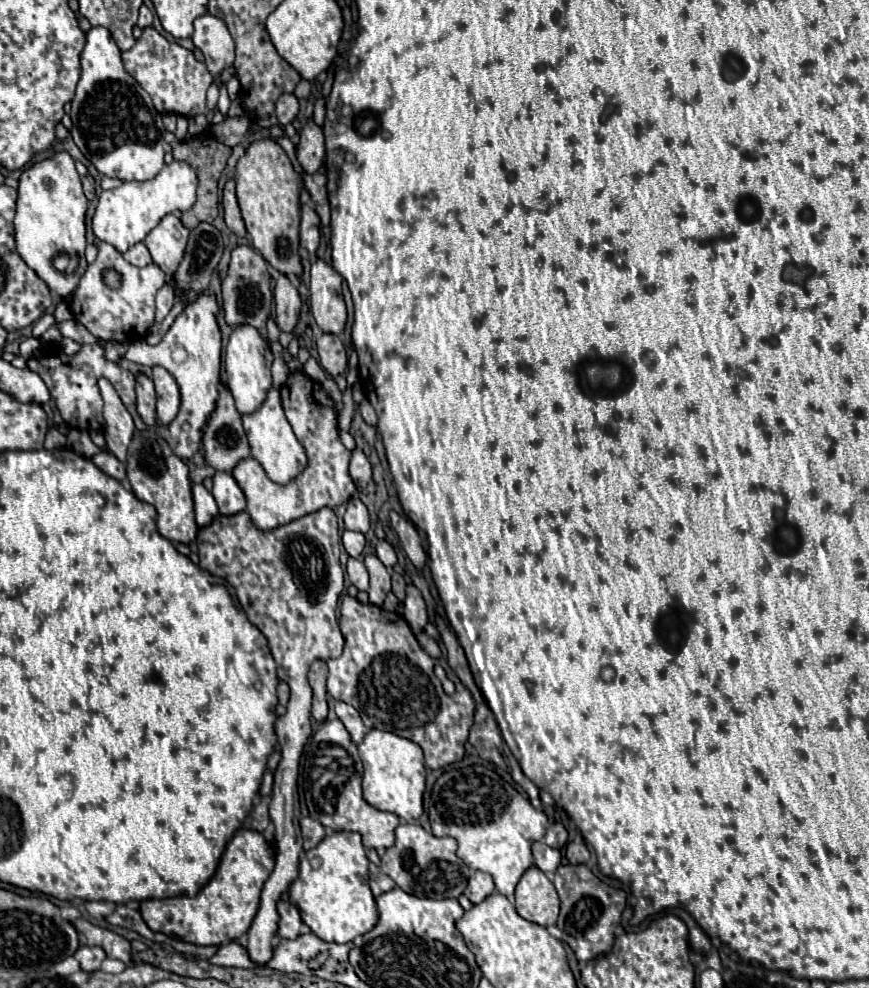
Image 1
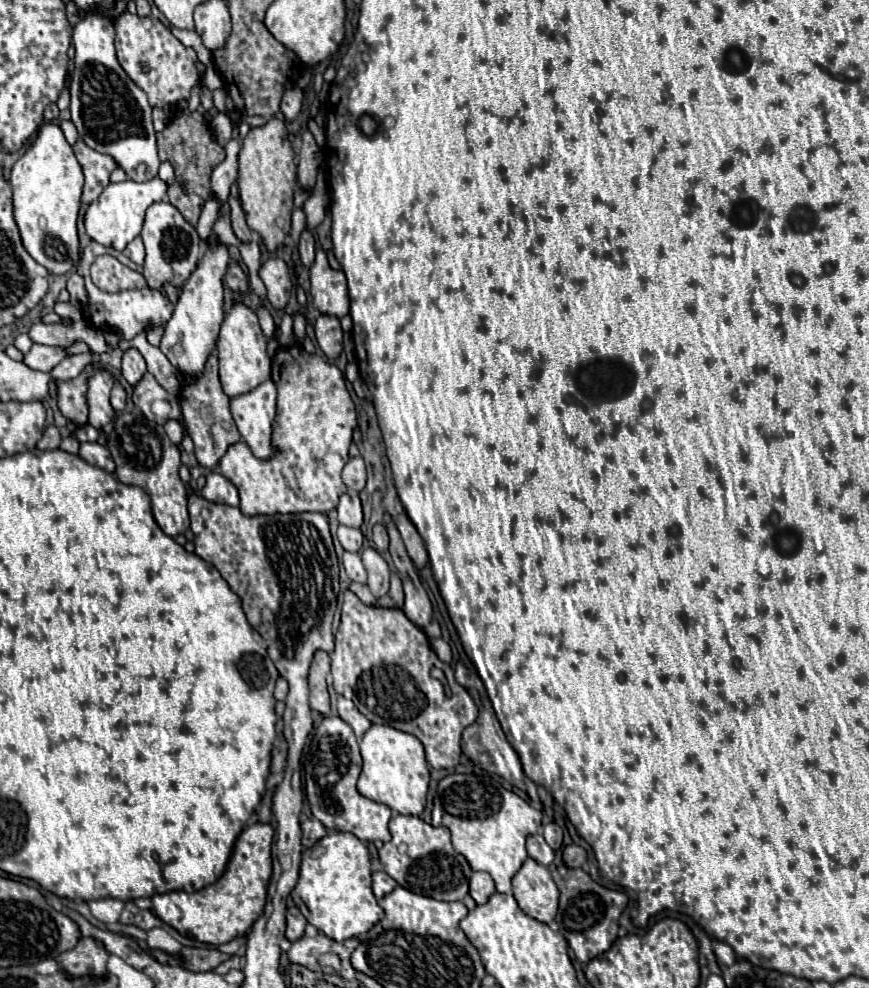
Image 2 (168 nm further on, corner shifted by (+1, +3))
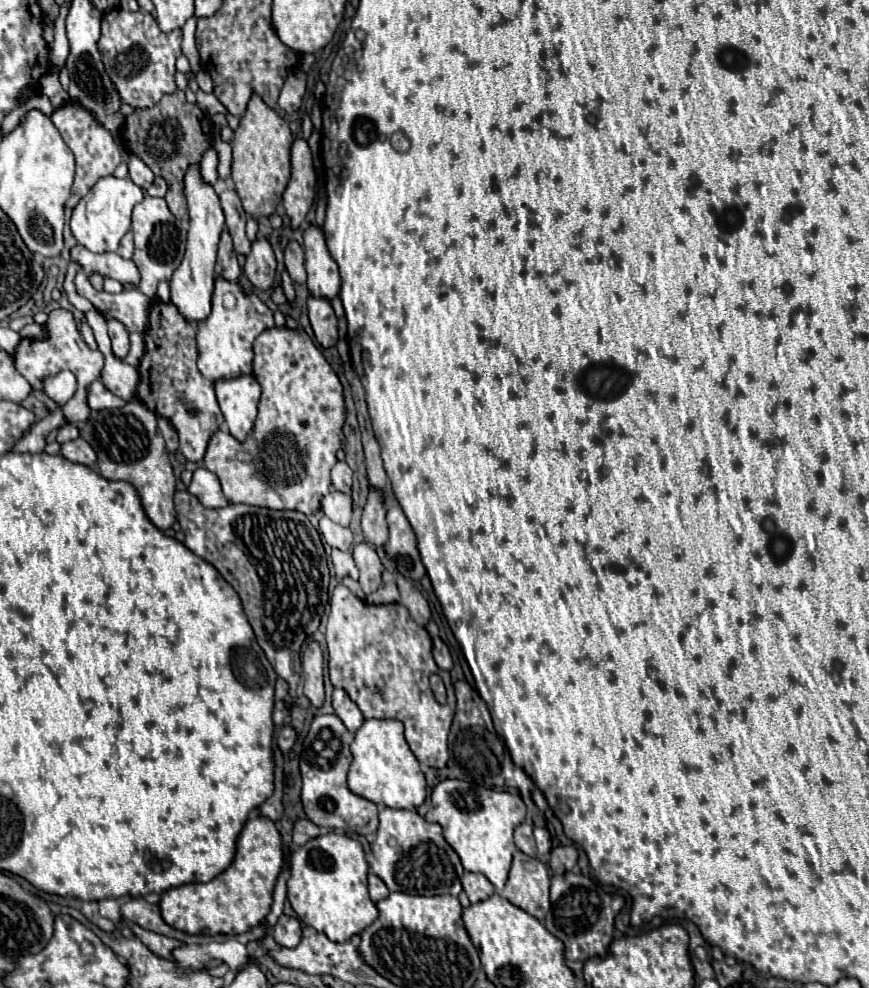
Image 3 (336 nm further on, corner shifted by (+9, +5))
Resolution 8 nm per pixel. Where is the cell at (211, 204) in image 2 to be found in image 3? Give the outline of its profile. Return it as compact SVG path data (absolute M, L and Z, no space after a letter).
M210 148L202 162L200 162L200 176L202 180L208 184L208 186L214 186L218 182L218 172L216 172L216 166L218 166L218 158L216 158L216 150Z

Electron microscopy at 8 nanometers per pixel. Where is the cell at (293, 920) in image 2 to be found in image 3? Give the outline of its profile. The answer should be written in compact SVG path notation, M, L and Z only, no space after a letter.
M282 914L278 924L274 926L274 932L272 932L274 940L280 944L280 946L286 946L286 948L294 948L300 938L302 938L301 922L298 922L296 918L292 916L286 916Z

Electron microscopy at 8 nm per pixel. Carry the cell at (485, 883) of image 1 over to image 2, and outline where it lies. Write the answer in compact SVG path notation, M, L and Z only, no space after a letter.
M474 872L470 878L470 896L476 900L476 904L484 904L492 894L496 892L494 880L488 872Z

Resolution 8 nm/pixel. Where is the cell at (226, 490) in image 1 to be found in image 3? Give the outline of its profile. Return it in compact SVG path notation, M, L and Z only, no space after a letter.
M198 468L194 472L194 478L188 486L190 494L194 494L206 508L222 508L222 506L228 506L228 500L226 496L222 494L222 488L220 488L220 480L214 472L206 470L206 468Z

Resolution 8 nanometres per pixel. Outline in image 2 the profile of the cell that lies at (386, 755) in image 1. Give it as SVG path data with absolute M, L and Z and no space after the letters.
M372 724L360 742L360 752L364 766L358 778L358 792L374 802L386 804L400 814L420 816L426 806L426 794L430 784L430 772L424 758L422 742L416 736L396 730L392 726Z

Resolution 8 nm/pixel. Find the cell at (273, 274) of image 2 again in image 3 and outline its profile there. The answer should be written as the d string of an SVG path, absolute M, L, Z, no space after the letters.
M256 240L252 244L250 254L246 256L244 272L256 290L264 292L272 288L276 276L276 258L268 240Z

